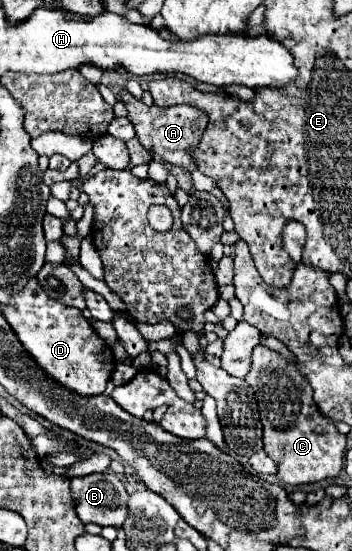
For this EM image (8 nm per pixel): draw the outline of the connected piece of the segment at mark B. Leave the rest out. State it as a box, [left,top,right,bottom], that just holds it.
[70,472,128,526]

